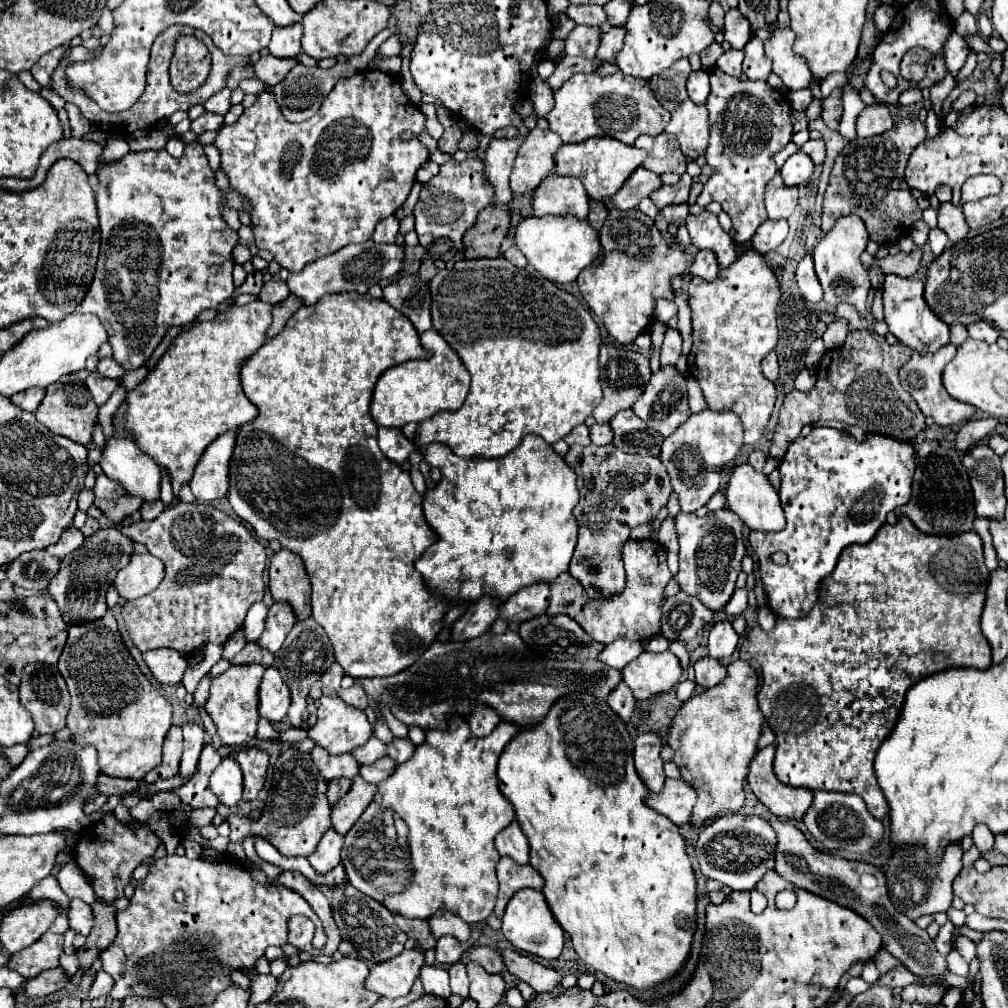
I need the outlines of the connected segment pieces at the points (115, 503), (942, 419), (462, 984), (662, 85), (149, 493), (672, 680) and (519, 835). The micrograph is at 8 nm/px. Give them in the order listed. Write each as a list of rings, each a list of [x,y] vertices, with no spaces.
[[[120,496],[116,500],[96,500],[94,502],[96,508],[102,510],[102,514],[112,520],[114,524],[120,524],[126,516],[130,516],[132,512],[140,510],[142,502],[138,502],[138,498],[126,498],[126,496]]]
[[[952,344],[942,346],[936,354],[918,354],[918,352],[914,352],[914,356],[900,370],[902,388],[918,402],[922,414],[930,416],[938,426],[952,426],[952,424],[958,424],[962,420],[970,420],[976,414],[974,406],[950,398],[950,394],[942,386],[942,380],[940,380],[942,370],[954,358],[954,354],[956,354],[956,346],[952,346]]]
[[[456,962],[448,968],[450,972],[450,988],[452,988],[452,994],[458,994],[462,998],[468,996],[468,976],[466,976],[466,966],[462,966],[462,962]]]
[[[682,58],[678,62],[674,62],[674,66],[666,68],[662,74],[656,74],[650,80],[652,92],[658,98],[658,102],[668,110],[676,110],[676,106],[680,106],[688,94],[686,94],[686,78],[692,72],[688,58]]]
[[[110,438],[104,446],[100,466],[110,480],[124,488],[126,496],[138,496],[146,504],[160,500],[160,468],[130,440]]]
[[[642,652],[636,660],[624,666],[622,676],[630,686],[634,700],[644,702],[654,694],[678,686],[682,678],[682,666],[672,652]]]
[[[516,820],[502,832],[498,832],[496,848],[502,856],[510,856],[520,864],[528,862],[528,838]]]

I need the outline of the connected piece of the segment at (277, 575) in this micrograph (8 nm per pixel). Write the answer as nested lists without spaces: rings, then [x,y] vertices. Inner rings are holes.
[[[282,548],[270,558],[268,574],[274,602],[290,604],[298,622],[310,618],[310,580],[306,578],[302,560]]]

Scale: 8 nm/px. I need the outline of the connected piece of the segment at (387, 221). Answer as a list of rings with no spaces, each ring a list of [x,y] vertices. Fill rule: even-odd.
[[[394,214],[384,218],[384,220],[380,220],[376,224],[376,232],[374,232],[372,240],[376,240],[376,242],[394,242],[396,234],[398,234],[398,224],[400,222],[398,222],[398,218]]]

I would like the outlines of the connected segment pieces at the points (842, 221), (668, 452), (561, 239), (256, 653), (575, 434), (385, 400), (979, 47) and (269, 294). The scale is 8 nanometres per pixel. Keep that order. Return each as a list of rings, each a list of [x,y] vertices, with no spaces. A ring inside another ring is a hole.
[[[850,214],[842,216],[834,222],[834,228],[828,230],[822,240],[816,244],[812,258],[816,276],[824,290],[824,302],[830,306],[838,306],[840,302],[850,302],[858,308],[858,314],[864,318],[868,314],[868,296],[870,296],[870,276],[860,264],[860,254],[864,252],[868,242],[868,230],[864,222]]]
[[[702,410],[698,414],[690,414],[690,418],[680,424],[670,438],[664,440],[660,460],[666,466],[672,488],[678,496],[680,512],[696,512],[702,508],[712,494],[720,490],[720,468],[730,464],[742,446],[742,424],[740,418],[730,410]]]
[[[526,216],[514,228],[514,244],[528,258],[528,264],[536,268],[544,278],[556,284],[568,284],[578,278],[578,274],[590,266],[600,256],[600,240],[588,222],[578,222],[576,218],[556,218],[556,216]]]
[[[252,642],[250,646],[244,646],[232,660],[232,666],[248,666],[248,664],[260,664],[260,666],[270,666],[274,660],[272,654],[266,654],[266,650],[258,650],[256,642]]]
[[[582,424],[582,426],[576,426],[566,438],[564,438],[564,442],[568,444],[568,446],[572,446],[572,444],[580,444],[580,446],[588,446],[588,444],[592,444],[590,442],[590,434],[588,434],[588,428]]]
[[[434,330],[420,334],[422,346],[432,352],[430,360],[410,360],[386,370],[378,382],[372,396],[372,418],[378,426],[402,428],[408,422],[422,422],[442,410],[458,410],[470,388],[470,374],[458,354],[444,342],[444,338]]]
[[[978,35],[970,36],[965,38],[968,46],[976,51],[976,52],[985,52],[987,53],[992,59],[993,58],[1001,58],[1003,60],[1003,56],[994,52],[989,45],[983,41]]]
[[[270,280],[270,282],[266,282],[266,284],[262,286],[262,292],[260,292],[258,298],[260,298],[262,302],[274,306],[274,304],[286,300],[288,296],[290,296],[288,286],[286,286],[282,280]]]

